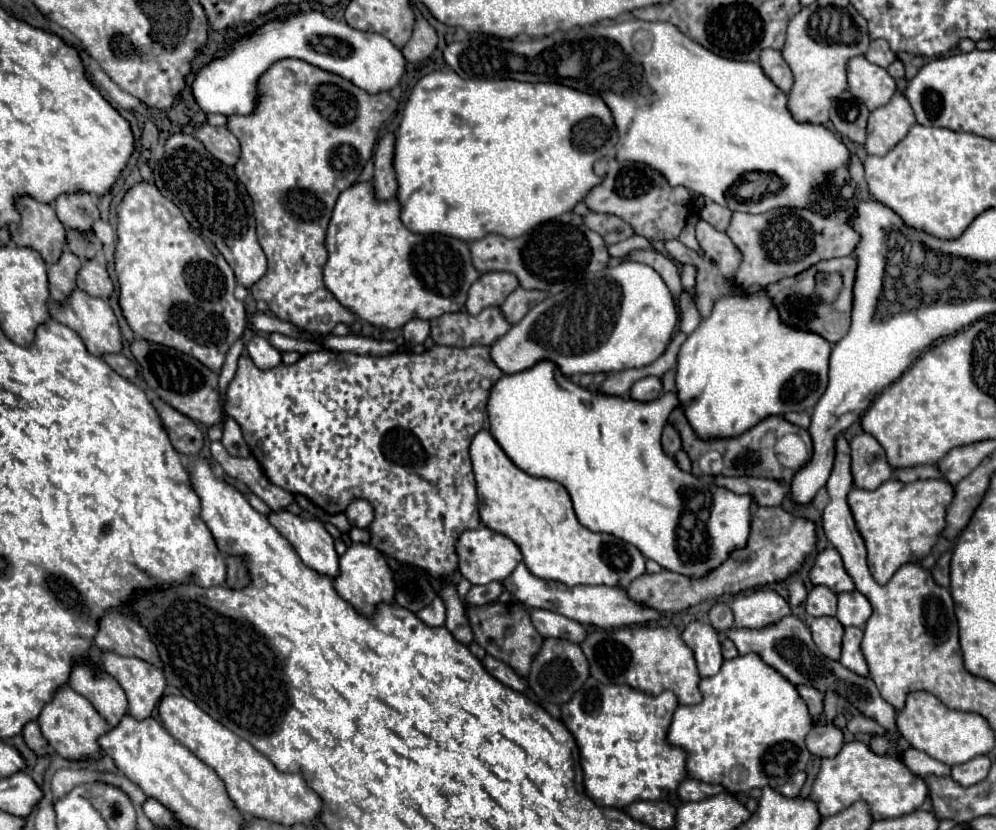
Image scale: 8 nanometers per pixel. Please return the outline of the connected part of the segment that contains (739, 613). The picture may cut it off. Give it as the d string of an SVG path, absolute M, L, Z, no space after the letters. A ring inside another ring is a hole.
M750 592L734 596L730 604L736 628L762 628L790 614L790 608L776 592Z

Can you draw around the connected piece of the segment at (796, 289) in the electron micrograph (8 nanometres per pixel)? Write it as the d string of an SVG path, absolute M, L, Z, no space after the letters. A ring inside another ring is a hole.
M846 256L846 258L832 258L832 260L822 260L820 264L814 264L812 268L792 276L792 278L784 278L778 280L776 284L768 284L766 292L770 294L770 298L774 300L780 318L796 328L808 330L808 332L816 332L822 338L826 338L828 342L838 342L850 326L850 310L852 310L852 284L854 284L854 272L856 272L856 258L854 256ZM816 272L842 272L844 276L844 286L836 298L836 302L832 304L824 304L816 298L814 294L814 274Z

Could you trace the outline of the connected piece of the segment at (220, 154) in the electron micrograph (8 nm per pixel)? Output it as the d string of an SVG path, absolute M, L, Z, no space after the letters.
M200 126L196 130L196 138L208 148L208 152L212 152L212 156L216 156L226 166L236 166L236 162L240 160L240 144L226 126Z

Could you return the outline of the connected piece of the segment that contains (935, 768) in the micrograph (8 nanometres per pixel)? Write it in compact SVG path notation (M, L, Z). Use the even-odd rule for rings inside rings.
M908 748L900 752L900 760L918 776L950 776L950 766L930 758L926 752L916 750L916 748Z

